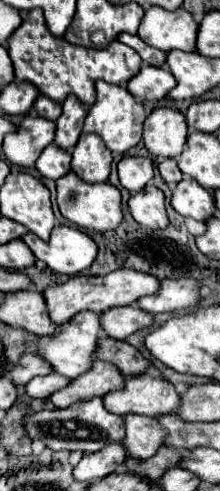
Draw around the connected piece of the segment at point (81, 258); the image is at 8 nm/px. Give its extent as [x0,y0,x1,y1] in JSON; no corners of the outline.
[22,225,98,275]

